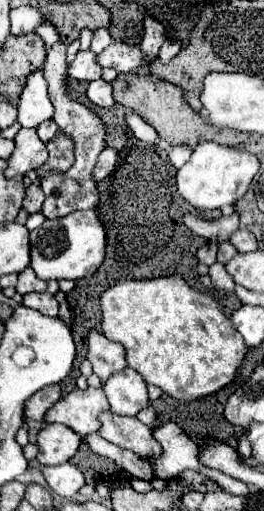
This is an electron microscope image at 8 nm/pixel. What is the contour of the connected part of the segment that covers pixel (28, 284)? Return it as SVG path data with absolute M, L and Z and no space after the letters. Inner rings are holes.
M26 267L20 275L18 275L18 285L16 291L20 295L30 293L30 291L46 291L46 293L56 293L58 291L58 281L42 281L34 275L34 271L30 267Z

